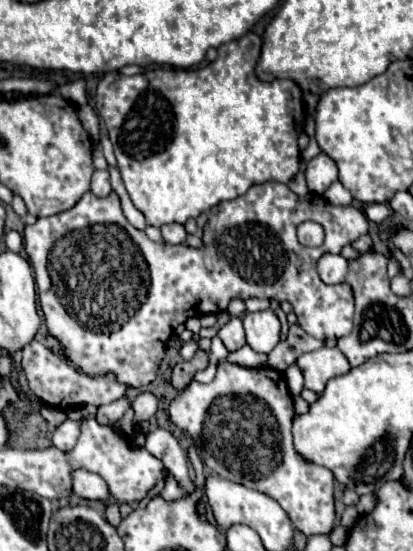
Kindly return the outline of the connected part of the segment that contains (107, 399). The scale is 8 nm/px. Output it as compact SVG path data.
M32 340L22 350L22 364L20 366L22 366L22 374L26 376L30 390L42 400L44 406L50 406L50 408L68 410L68 408L74 408L80 404L102 406L102 404L110 404L118 398L122 398L128 390L128 386L120 384L116 380L116 376L112 376L112 372L102 374L102 376L88 376L84 372L78 372L74 366L70 366L68 360L56 356L52 350L48 350L46 346L42 346L36 340Z

